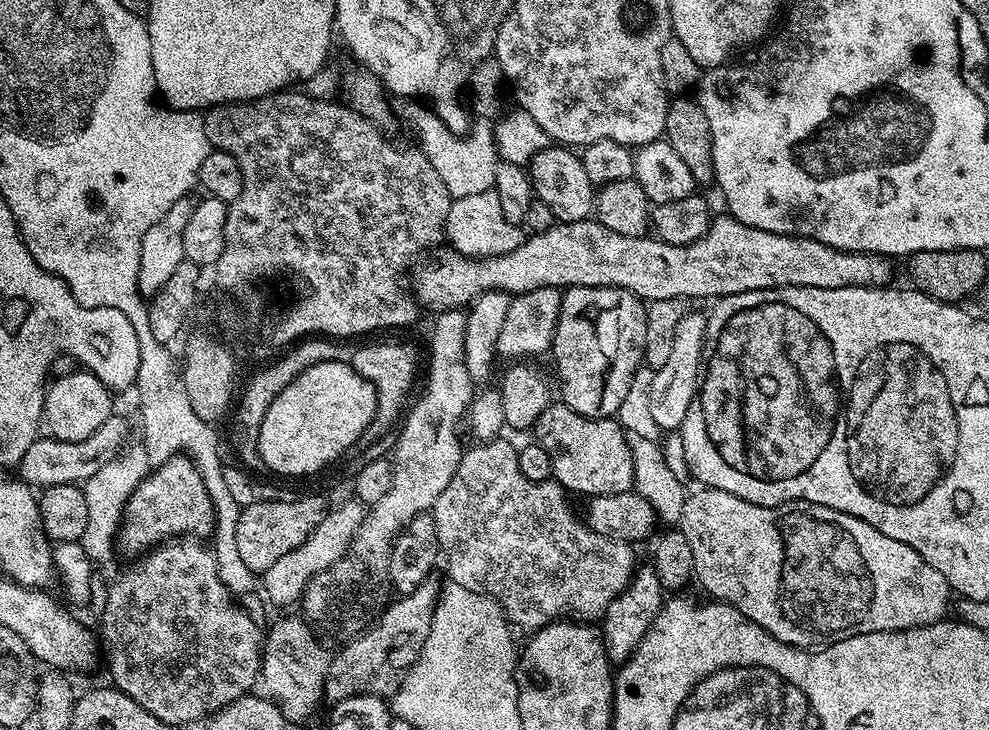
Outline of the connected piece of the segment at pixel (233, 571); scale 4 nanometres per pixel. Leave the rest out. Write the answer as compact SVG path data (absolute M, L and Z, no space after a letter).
M144 338L138 342L139 368L134 392L139 395L138 404L142 422L140 443L146 450L149 467L162 465L176 455L191 457L197 470L202 474L203 482L215 507L216 528L212 535L212 551L215 554L219 577L235 596L257 593L261 587L261 577L246 566L242 554L238 551L237 518L240 517L240 508L234 502L231 493L227 492L226 482L223 481L224 461L222 462L220 458L220 444L215 432L217 429L199 418L191 409L190 398L186 395L178 362L176 364L170 352L172 350L157 340L152 340L149 345L156 353L148 356L148 344L149 341Z

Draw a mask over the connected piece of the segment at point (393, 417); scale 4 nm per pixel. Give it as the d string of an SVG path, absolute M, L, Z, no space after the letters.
M378 342L360 346L353 354L351 351L350 363L355 372L362 374L376 390L374 418L360 435L359 447L363 449L382 439L391 429L393 431L401 421L416 374L416 354L412 347L400 342Z

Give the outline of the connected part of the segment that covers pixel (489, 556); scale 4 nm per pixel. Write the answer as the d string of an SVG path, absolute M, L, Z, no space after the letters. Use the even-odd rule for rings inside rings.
M495 438L483 442L473 443L473 448L461 455L458 462L458 470L454 470L454 478L450 478L450 486L442 490L438 502L430 509L430 515L434 526L438 530L438 542L442 553L442 564L448 567L447 579L458 586L466 586L466 590L474 590L478 594L488 596L491 600L500 603L500 609L508 618L508 623L513 629L525 628L525 633L531 634L536 629L554 623L555 620L571 618L581 622L596 622L603 617L606 606L631 582L632 577L638 567L638 559L632 553L633 545L623 540L611 540L609 536L598 534L589 528L583 519L580 520L572 513L572 508L568 505L569 493L563 486L557 484L555 480L549 478L540 482L534 482L518 470L518 448L514 443L504 440L505 438Z

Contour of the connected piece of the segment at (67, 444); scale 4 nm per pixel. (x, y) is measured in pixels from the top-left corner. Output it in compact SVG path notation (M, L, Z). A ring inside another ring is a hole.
M113 414L105 418L102 426L98 426L98 430L94 430L94 434L90 434L85 440L38 438L32 443L30 450L22 454L18 465L19 479L36 490L43 490L55 484L83 485L85 480L94 478L94 474L98 474L98 470L102 470L106 462L120 455L127 434L127 418Z

